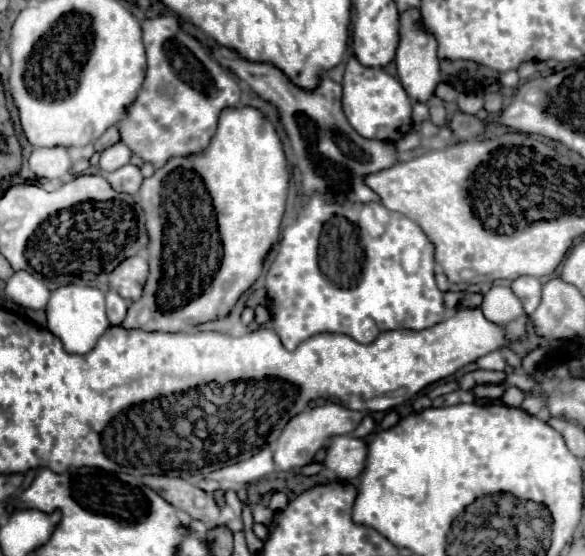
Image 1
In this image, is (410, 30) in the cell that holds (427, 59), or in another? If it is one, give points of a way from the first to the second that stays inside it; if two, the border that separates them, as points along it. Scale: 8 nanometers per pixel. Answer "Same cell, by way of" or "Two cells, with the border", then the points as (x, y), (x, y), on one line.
Same cell, by way of (420, 53)

